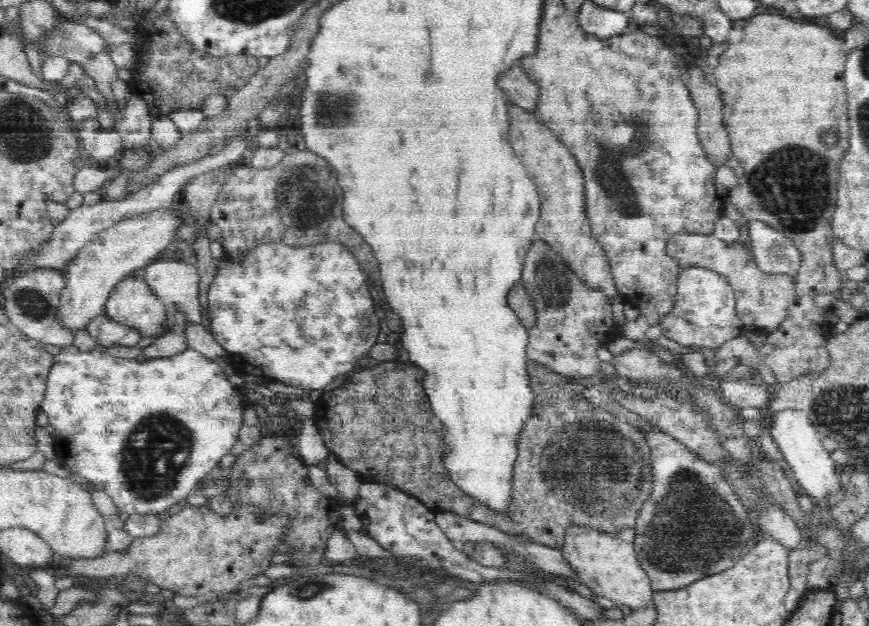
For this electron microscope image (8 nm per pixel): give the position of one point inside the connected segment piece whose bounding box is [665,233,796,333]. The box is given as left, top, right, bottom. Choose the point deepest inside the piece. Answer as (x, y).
(762, 301)

